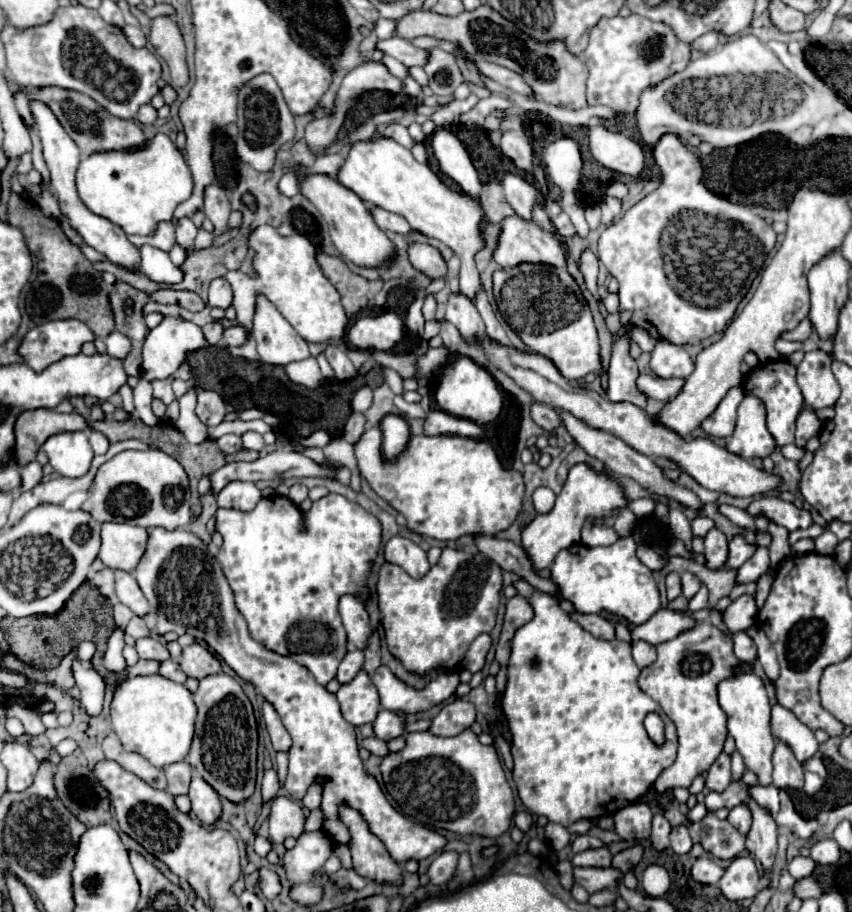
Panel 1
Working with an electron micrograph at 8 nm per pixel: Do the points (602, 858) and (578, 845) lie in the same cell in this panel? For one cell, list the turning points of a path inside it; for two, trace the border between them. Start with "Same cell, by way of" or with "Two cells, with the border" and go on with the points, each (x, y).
Two cells, with the border (575, 855), (579, 854), (580, 852), (585, 852), (589, 849), (598, 849), (603, 848), (605, 846)

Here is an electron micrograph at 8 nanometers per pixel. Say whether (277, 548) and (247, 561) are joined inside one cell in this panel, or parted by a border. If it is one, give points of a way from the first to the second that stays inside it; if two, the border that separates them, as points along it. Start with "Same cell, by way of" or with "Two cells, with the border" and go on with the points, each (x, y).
Same cell, by way of (262, 556)

